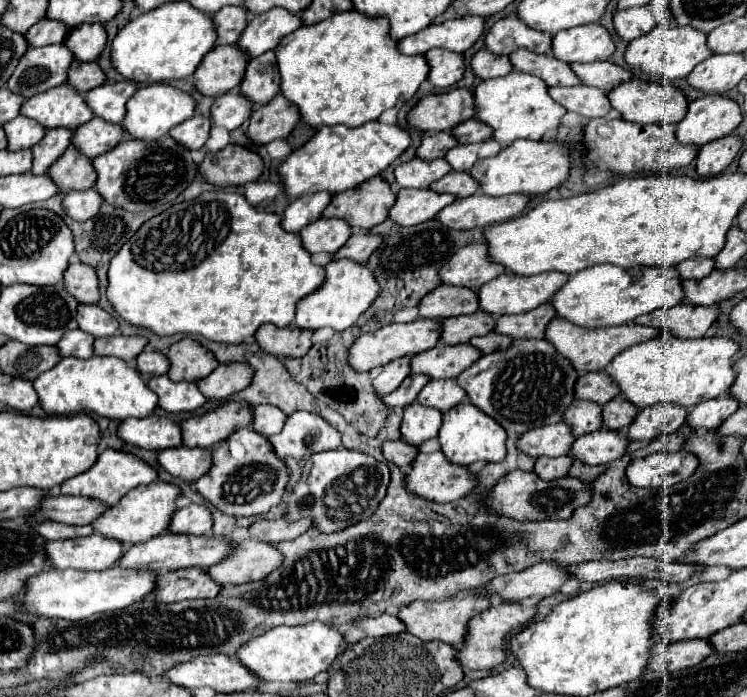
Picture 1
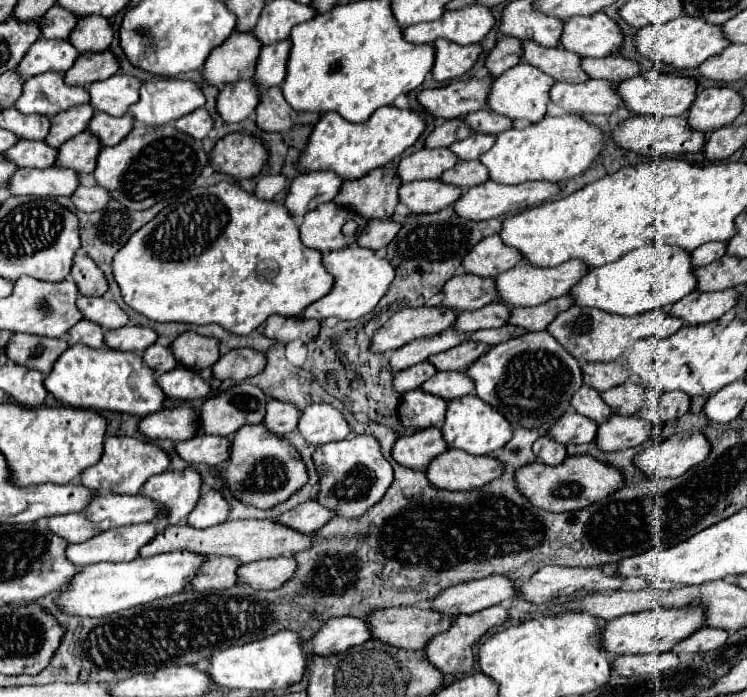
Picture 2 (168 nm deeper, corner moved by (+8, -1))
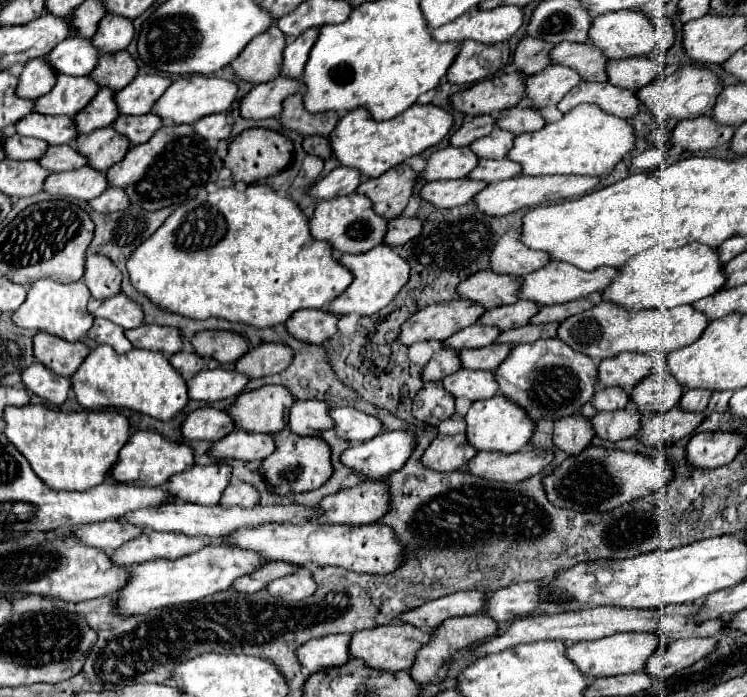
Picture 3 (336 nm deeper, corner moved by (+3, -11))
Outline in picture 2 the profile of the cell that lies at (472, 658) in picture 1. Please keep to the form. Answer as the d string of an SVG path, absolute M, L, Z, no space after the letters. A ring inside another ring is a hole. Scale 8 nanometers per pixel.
M502 604L494 606L494 608L486 608L482 612L474 612L474 614L460 614L454 618L452 628L436 634L432 638L432 642L426 646L426 654L430 664L434 664L438 670L442 670L444 674L454 674L454 676L464 676L470 674L474 668L474 652L472 646L476 644L476 640L480 640L482 634L486 634L490 628L500 626L508 620L508 608L504 608Z

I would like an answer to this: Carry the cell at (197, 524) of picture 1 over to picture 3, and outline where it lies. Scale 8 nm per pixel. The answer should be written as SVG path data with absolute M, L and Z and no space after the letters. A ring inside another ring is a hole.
M237 482L237 484L229 484L225 488L225 494L221 498L223 506L243 506L243 508L253 508L255 504L259 504L259 492L253 484L249 482Z

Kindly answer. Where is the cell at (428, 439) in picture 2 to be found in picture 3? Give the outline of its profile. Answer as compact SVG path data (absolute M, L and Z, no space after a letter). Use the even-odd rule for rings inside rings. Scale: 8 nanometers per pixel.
M441 434L431 442L431 446L427 448L427 452L423 454L423 466L439 470L439 472L453 472L453 470L461 470L465 468L473 456L475 456L475 448L471 448L471 444L467 444L467 436L461 434L453 434L453 436L443 436Z

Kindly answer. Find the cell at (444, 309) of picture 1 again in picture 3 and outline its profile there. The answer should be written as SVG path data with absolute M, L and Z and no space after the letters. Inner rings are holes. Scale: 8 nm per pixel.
M493 270L475 272L475 276L469 276L463 280L457 288L461 298L475 300L483 304L485 308L505 306L519 300L519 280L511 278L507 274L497 274Z

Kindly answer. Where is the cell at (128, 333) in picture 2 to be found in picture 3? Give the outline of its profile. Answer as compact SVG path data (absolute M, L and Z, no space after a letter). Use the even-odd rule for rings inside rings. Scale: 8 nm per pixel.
M141 324L139 328L125 330L125 336L131 340L135 348L147 350L163 350L165 354L177 354L183 348L181 332L173 326L157 326L157 324Z

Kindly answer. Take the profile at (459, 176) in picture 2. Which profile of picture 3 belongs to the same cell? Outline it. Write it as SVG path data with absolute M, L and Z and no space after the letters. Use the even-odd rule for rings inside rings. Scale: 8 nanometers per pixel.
M479 160L477 168L469 174L469 178L473 180L483 180L483 182L501 182L507 178L519 176L519 164L515 164L513 160Z

